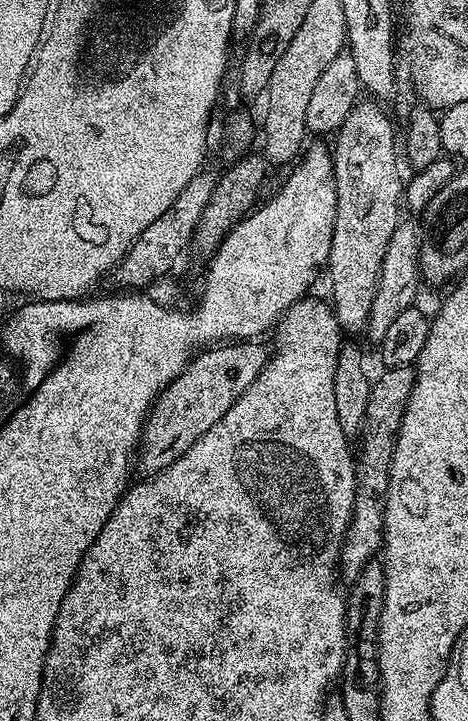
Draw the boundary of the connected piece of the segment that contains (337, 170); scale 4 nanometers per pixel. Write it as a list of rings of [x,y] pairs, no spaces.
[[[361,99],[334,136],[332,173],[336,179],[336,217],[326,276],[328,272],[328,280],[332,283],[330,307],[345,333],[363,333],[368,327],[382,258],[386,258],[390,234],[394,234],[401,219],[398,132],[396,136],[391,118],[379,107],[375,99]]]

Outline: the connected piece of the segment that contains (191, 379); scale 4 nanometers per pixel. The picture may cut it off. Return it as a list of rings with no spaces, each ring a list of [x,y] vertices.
[[[259,339],[241,340],[239,342],[220,342],[215,346],[205,347],[193,355],[192,361],[160,392],[160,397],[152,403],[152,411],[144,419],[142,439],[138,445],[138,468],[145,472],[145,477],[151,478],[161,472],[170,462],[174,462],[214,422],[234,406],[234,402],[262,374],[268,365],[270,348]]]

